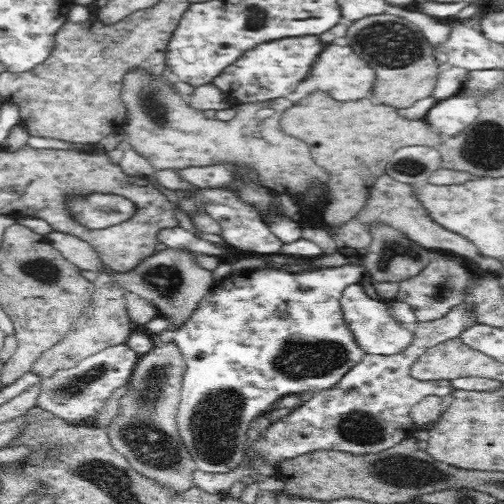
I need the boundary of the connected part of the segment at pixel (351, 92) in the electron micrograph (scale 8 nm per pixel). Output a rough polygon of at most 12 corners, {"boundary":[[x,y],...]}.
{"boundary":[[330,44],[310,78],[336,100],[360,100],[374,70],[350,46]]}

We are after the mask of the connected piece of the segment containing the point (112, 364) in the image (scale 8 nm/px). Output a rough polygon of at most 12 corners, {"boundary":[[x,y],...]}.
{"boundary":[[110,346],[41,380],[38,406],[91,425],[140,355]]}

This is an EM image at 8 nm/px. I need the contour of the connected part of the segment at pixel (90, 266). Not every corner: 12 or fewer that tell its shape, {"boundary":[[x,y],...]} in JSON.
{"boundary":[[55,231],[46,239],[80,271],[102,273],[86,242]]}

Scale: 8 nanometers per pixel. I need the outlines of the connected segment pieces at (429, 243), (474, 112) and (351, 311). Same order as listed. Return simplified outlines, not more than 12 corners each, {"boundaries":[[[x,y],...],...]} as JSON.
{"boundaries":[[[384,172],[362,210],[328,234],[344,254],[365,252],[376,227],[496,274],[464,236],[434,224],[410,184]],[[455,95],[425,120],[454,136],[479,116],[476,98]],[[361,286],[345,288],[345,325],[365,355],[395,355],[410,326]]]}

